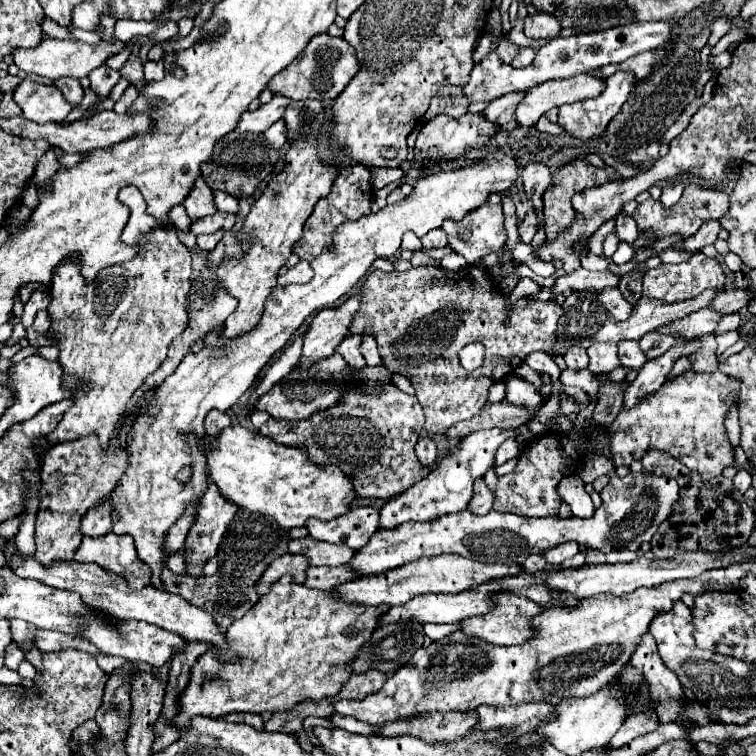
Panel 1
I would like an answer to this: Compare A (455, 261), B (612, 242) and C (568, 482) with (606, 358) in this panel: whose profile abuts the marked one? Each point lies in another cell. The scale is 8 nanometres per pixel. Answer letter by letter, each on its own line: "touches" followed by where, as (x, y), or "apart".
A: apart
B: apart
C: apart

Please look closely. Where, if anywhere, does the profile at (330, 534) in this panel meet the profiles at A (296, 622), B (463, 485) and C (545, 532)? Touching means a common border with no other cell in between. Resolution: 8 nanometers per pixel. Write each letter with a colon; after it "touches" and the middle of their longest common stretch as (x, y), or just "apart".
A: apart
B: touches (379, 517)
C: touches (368, 540)

